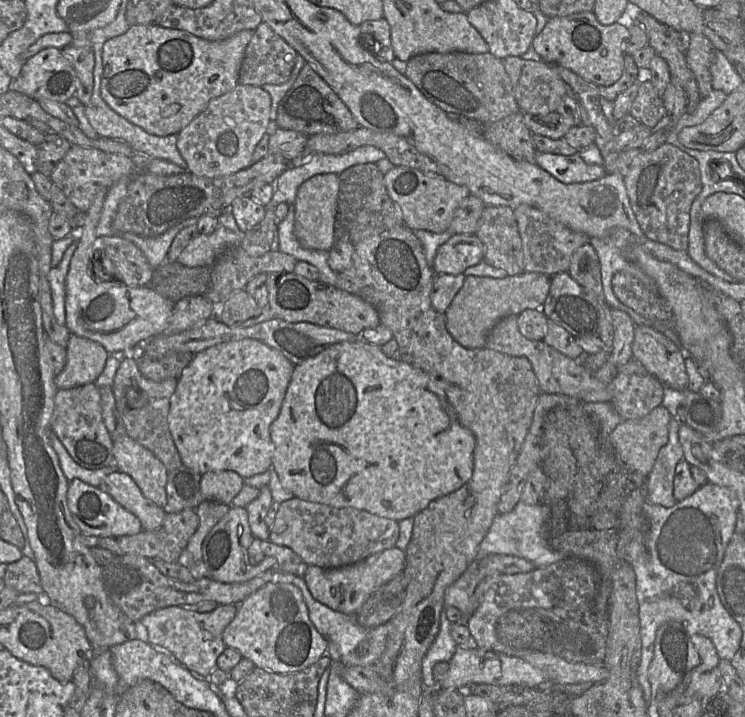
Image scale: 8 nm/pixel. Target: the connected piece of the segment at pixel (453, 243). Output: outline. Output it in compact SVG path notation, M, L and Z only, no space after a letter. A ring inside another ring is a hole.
M454 234L436 253L435 274L458 275L484 260L484 245L476 234Z

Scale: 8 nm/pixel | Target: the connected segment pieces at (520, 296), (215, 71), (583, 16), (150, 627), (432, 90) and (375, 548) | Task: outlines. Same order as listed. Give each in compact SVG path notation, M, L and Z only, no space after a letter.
M524 272L505 278L467 276L447 309L446 328L463 347L486 347L488 335L498 321L509 315L519 315L526 309L541 309L550 290L551 276Z
M157 24L131 26L124 34L104 43L101 97L116 113L149 134L160 137L179 134L211 100L232 91L239 84L240 69L253 34L252 30L242 30L224 40L208 41Z
M584 11L549 18L543 30L535 35L531 46L542 61L567 68L597 86L610 86L622 75L624 44L629 36L626 21L603 25L593 11Z
M218 605L213 611L197 613L182 607L167 607L156 610L135 622L140 630L147 632L147 642L165 650L175 661L190 672L208 678L217 667L217 659L226 649L223 631L233 620L238 605Z
M490 52L420 54L407 61L404 76L425 98L446 113L465 116L482 124L498 121L520 111L503 61Z
M293 497L280 503L269 541L289 547L307 565L338 568L359 562L370 555L395 547L398 521L354 507L333 507Z

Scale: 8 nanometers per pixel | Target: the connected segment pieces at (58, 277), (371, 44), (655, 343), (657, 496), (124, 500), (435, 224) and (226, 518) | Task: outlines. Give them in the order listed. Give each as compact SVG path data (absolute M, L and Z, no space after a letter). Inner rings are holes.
M78 238L67 248L61 262L52 267L48 273L48 281L53 300L53 312L59 324L66 324L66 288L65 281L72 256L78 247Z
M384 18L368 20L360 24L359 28L359 41L364 49L382 61L390 63L395 59L390 26Z
M636 325L634 340L632 343L633 359L641 363L647 373L656 377L664 386L675 390L684 390L688 385L688 374L686 372L683 349L677 346L672 340L651 326Z
M672 417L669 423L668 441L660 449L647 477L647 501L664 507L672 507L677 503L673 495L675 468L684 457L679 441L679 426L679 420Z
M112 472L102 480L98 488L134 514L140 520L143 530L154 531L161 527L166 515L165 509L147 499L128 474Z
M394 166L384 175L384 184L390 198L396 203L403 217L403 224L415 230L442 233L449 230L460 203L471 195L466 186L454 184L442 176L421 170Z
M231 506L229 511L208 532L202 543L203 574L221 583L242 583L261 573L277 568L275 557L264 558L259 564L251 565L248 560L248 548L253 541L248 514L245 508Z

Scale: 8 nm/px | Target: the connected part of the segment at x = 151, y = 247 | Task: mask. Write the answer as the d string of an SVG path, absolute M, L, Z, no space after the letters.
M198 217L188 218L154 237L138 236L134 233L123 233L122 237L134 243L142 251L150 266L156 269L166 261L168 251L177 233L187 226L196 225L197 222Z

